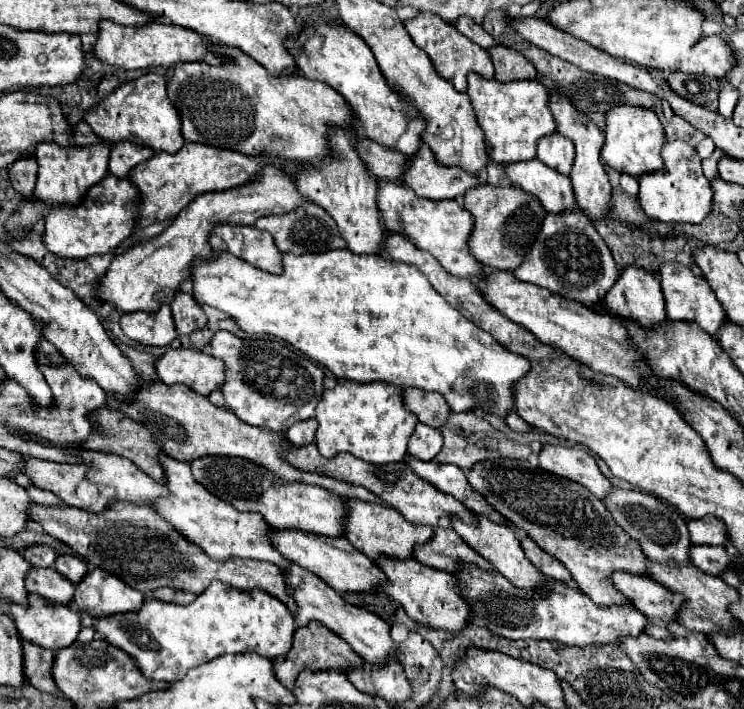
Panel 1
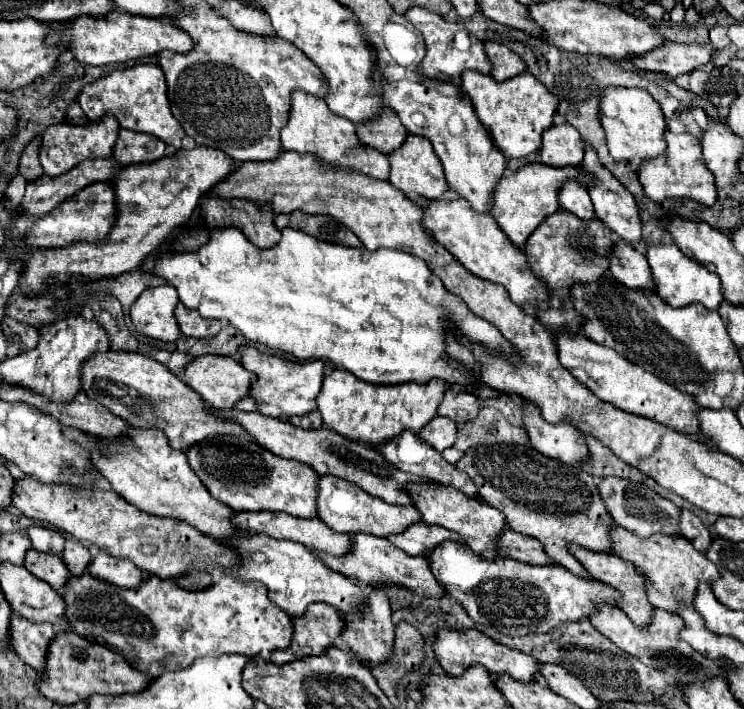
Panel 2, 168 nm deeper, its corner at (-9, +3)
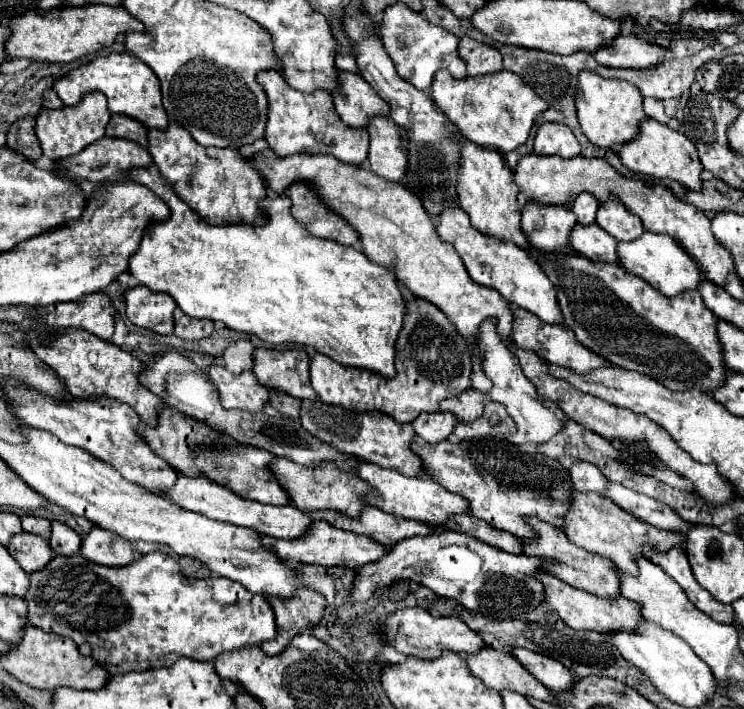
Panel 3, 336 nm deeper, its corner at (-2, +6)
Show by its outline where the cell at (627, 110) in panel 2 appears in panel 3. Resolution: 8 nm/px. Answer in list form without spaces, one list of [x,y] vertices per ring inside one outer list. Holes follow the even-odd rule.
[[[591,71],[579,73],[579,93],[575,95],[575,103],[585,137],[593,145],[613,151],[635,139],[635,135],[639,135],[639,123],[647,117],[643,111],[643,97],[635,85],[621,79],[607,79]]]

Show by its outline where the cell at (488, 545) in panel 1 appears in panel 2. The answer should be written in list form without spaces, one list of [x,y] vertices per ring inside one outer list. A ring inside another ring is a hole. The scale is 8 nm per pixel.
[[[416,484],[410,486],[412,498],[416,498],[416,508],[420,510],[424,522],[428,524],[440,524],[456,534],[462,536],[462,540],[482,558],[486,560],[496,560],[500,556],[500,548],[496,546],[504,530],[508,528],[504,514],[500,510],[488,506],[486,502],[468,498],[464,492],[452,488],[452,486],[426,486],[426,484]]]

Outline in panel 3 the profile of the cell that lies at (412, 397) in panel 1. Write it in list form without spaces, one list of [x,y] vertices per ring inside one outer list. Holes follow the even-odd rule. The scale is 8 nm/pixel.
[[[467,389],[465,393],[445,399],[441,403],[441,411],[449,411],[449,413],[457,415],[459,421],[479,419],[483,415],[483,407],[485,407],[485,395],[475,389]]]

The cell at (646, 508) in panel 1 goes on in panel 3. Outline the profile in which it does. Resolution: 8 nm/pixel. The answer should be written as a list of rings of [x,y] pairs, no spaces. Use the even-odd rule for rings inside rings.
[[[575,461],[573,465],[569,465],[569,477],[571,483],[577,491],[595,491],[601,495],[601,487],[605,487],[605,483],[609,483],[597,465],[587,463],[587,461]]]

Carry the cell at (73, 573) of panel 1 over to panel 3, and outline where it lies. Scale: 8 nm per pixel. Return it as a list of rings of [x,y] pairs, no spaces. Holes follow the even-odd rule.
[[[51,521],[49,543],[55,555],[75,555],[81,549],[81,537],[61,521]]]

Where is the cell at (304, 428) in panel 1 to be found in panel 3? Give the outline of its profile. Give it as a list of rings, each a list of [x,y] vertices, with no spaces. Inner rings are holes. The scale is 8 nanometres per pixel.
[[[271,391],[269,403],[277,411],[281,411],[285,417],[291,417],[291,419],[299,417],[299,405],[301,405],[301,401],[295,399],[295,397],[291,397],[291,395],[283,395],[281,391]]]

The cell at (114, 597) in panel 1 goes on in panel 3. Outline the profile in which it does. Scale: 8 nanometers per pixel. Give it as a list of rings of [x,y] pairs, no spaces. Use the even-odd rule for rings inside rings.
[[[97,525],[91,529],[91,533],[85,535],[79,553],[89,561],[107,567],[125,567],[135,559],[135,551],[129,541]]]

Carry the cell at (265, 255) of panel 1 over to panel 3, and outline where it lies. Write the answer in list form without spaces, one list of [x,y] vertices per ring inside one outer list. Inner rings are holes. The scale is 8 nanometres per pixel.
[[[171,121],[165,131],[149,129],[147,151],[175,193],[207,223],[265,223],[257,203],[267,195],[263,177],[233,147],[201,147],[187,129]]]

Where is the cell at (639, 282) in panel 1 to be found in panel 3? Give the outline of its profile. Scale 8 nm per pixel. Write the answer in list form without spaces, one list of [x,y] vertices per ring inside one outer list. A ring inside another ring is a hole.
[[[575,225],[571,231],[571,245],[577,253],[603,263],[619,263],[617,241],[599,225]]]

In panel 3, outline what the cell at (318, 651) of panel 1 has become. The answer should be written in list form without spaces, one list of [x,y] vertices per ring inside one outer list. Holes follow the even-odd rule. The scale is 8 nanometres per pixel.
[[[299,587],[289,599],[281,599],[275,595],[269,595],[267,599],[273,607],[277,623],[275,639],[261,643],[261,649],[267,655],[281,653],[291,643],[293,635],[309,631],[321,621],[325,611],[325,597],[309,587]]]

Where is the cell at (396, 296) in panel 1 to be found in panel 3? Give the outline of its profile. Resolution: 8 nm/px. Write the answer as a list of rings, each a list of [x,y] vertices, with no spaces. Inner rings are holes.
[[[131,169],[127,173],[127,179],[131,179],[133,183],[141,183],[145,187],[149,187],[153,193],[157,193],[167,205],[169,205],[169,217],[165,221],[153,221],[145,233],[143,239],[139,243],[139,249],[131,255],[129,259],[129,267],[127,271],[145,287],[149,287],[151,291],[159,291],[159,293],[167,293],[175,299],[175,303],[181,307],[181,311],[189,317],[197,317],[197,319],[211,319],[211,321],[223,321],[229,329],[239,331],[239,333],[253,333],[263,341],[271,341],[275,345],[279,343],[299,343],[299,345],[311,345],[315,347],[315,351],[335,359],[341,365],[349,365],[349,367],[361,367],[361,369],[369,369],[375,373],[381,373],[383,377],[393,377],[395,375],[395,339],[401,331],[403,325],[403,315],[405,315],[405,303],[403,297],[399,293],[397,281],[393,279],[393,275],[389,275],[389,271],[385,271],[385,267],[377,267],[377,263],[369,261],[367,255],[363,251],[357,251],[355,247],[347,247],[341,245],[337,241],[331,239],[323,239],[323,237],[315,237],[311,233],[305,231],[305,227],[291,215],[291,199],[287,195],[273,195],[273,197],[263,197],[259,201],[259,209],[265,213],[265,217],[269,219],[267,225],[209,225],[207,221],[203,221],[193,209],[189,209],[173,191],[173,187],[157,173],[149,171],[149,169]]]

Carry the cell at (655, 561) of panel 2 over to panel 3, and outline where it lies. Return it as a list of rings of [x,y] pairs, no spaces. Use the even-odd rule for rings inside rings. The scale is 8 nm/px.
[[[575,493],[573,499],[569,501],[569,509],[563,517],[561,529],[567,535],[567,539],[577,547],[583,547],[589,553],[613,561],[621,571],[629,571],[631,575],[637,575],[637,565],[633,561],[633,555],[641,555],[641,545],[649,543],[659,549],[669,549],[673,545],[683,545],[685,541],[681,533],[649,527],[649,523],[641,523],[639,519],[633,519],[633,515],[625,515],[625,511],[613,507],[609,499],[597,493]]]

